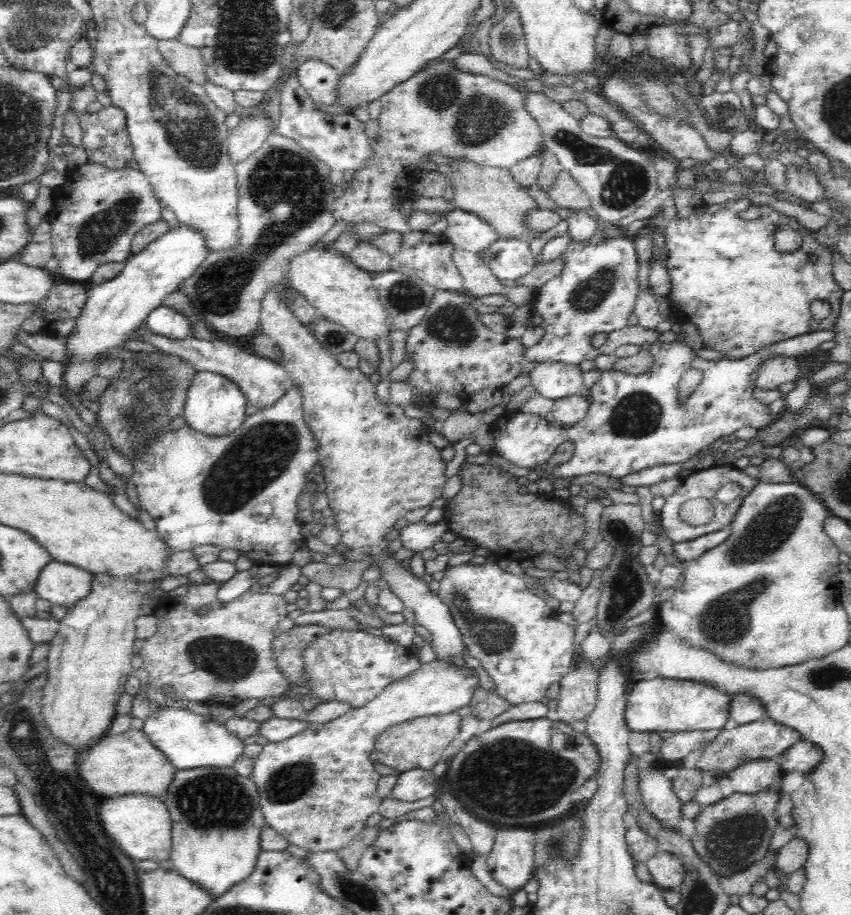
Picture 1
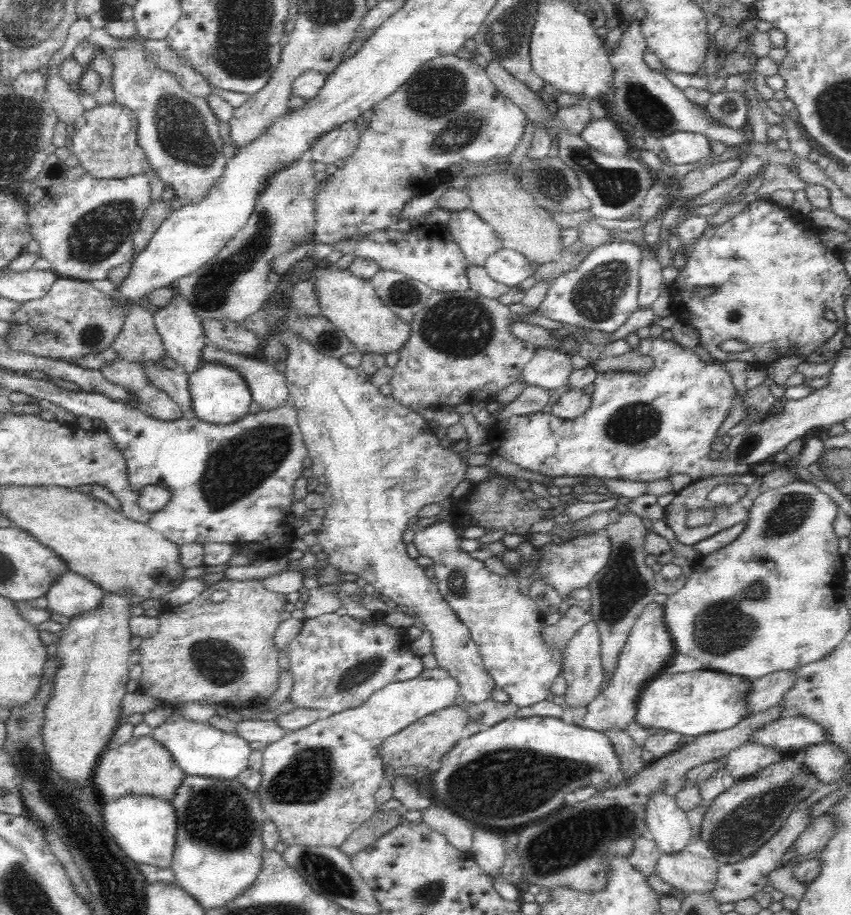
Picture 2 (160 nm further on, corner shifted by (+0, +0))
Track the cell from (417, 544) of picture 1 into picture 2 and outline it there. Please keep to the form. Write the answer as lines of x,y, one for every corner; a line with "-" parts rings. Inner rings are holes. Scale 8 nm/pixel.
436,522
419,529
413,543
420,555
432,560
441,595
469,628
483,665
496,686
509,694
509,702
526,708
546,700
554,679
560,675
562,650
546,645
542,639
543,611
531,596
520,594
515,574
500,579
499,575
486,569
484,562
471,558
459,546
461,538
455,534
453,527
448,522

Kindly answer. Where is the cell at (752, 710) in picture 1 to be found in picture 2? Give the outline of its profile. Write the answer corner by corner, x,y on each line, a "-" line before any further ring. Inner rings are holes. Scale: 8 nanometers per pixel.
797,669
783,670
753,681
751,691
747,694
752,714
780,703
783,696
796,684
798,677

